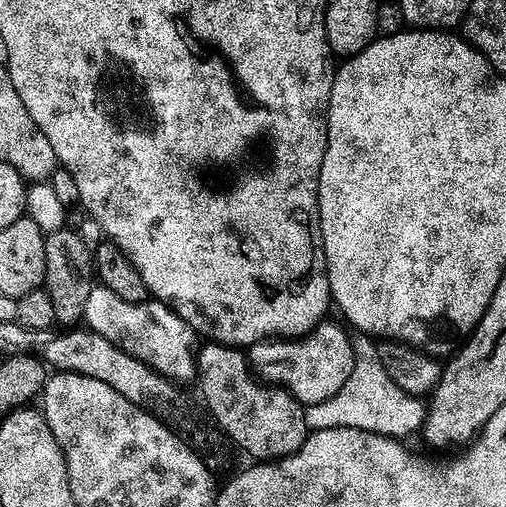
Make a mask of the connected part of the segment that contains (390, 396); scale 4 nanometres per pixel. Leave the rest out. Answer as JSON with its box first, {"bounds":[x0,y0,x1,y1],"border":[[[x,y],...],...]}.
{"bounds":[306,333,426,441],"border":[[[361,333],[351,334],[350,344],[354,354],[352,374],[348,376],[348,381],[344,381],[344,385],[340,385],[340,393],[328,397],[328,401],[312,403],[306,407],[307,428],[310,431],[319,431],[320,429],[351,427],[352,429],[371,431],[377,435],[388,435],[390,438],[399,441],[405,440],[407,438],[405,435],[410,435],[413,431],[415,434],[421,428],[426,417],[426,407],[423,400],[417,395],[404,393],[404,389],[400,389],[400,385],[396,385],[392,381],[392,377],[388,377],[388,373],[384,373],[384,361],[380,361],[380,353],[375,340],[371,336]]]}

